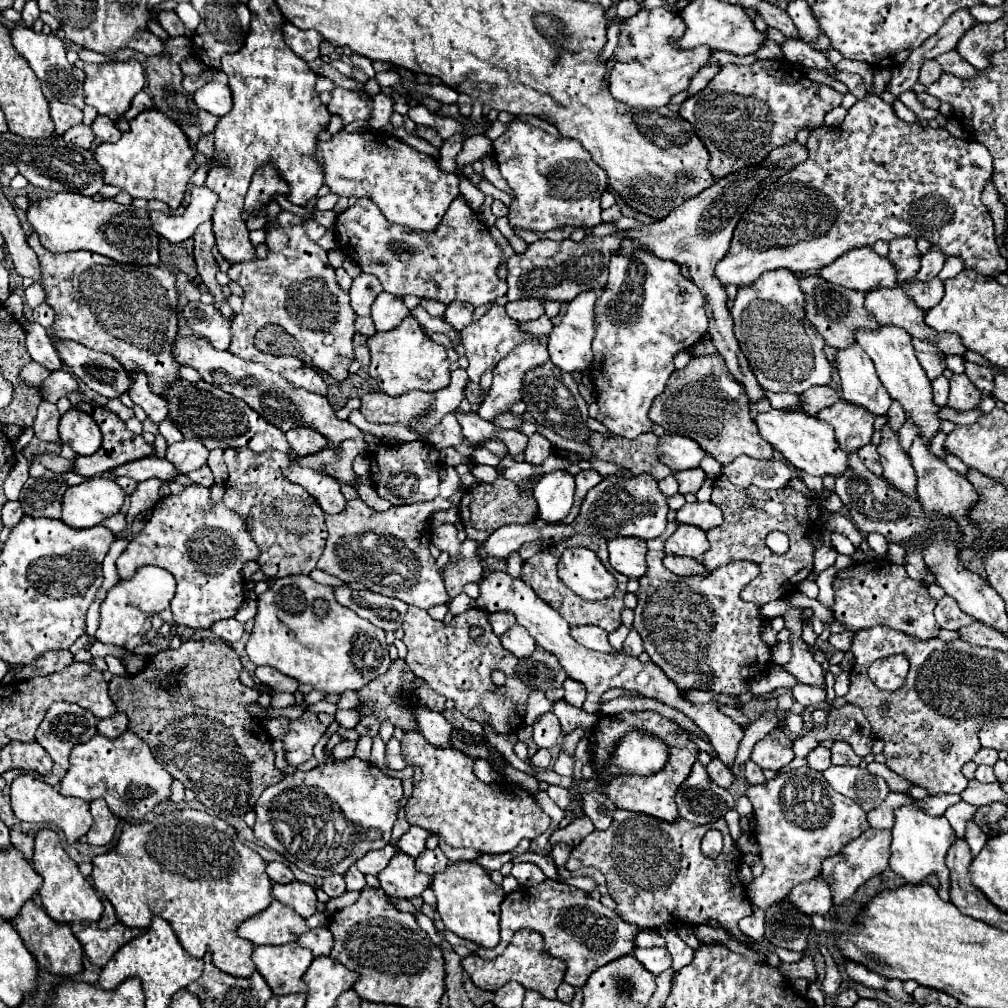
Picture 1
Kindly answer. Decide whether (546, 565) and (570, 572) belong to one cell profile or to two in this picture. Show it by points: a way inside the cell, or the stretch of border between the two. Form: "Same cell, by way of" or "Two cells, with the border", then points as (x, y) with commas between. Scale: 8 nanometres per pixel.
Two cells, with the border (571, 548), (566, 548), (560, 556), (557, 573), (560, 580), (580, 598), (599, 602), (612, 596), (616, 592), (618, 581), (611, 571)

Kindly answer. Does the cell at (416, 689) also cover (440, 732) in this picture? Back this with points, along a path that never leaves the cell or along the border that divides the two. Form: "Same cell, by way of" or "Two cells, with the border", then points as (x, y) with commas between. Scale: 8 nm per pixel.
Two cells, with the border (419, 731), (418, 721), (416, 720), (416, 710), (419, 707), (426, 707), (430, 710), (433, 710), (434, 712), (442, 713)

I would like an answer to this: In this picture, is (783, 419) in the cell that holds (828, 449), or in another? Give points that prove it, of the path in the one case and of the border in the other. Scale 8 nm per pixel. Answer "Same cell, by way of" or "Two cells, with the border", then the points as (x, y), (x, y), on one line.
Same cell, by way of (805, 439)

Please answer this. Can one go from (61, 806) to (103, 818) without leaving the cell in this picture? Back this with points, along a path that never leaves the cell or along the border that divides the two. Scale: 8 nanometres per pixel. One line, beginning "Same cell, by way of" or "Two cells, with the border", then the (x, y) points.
Two cells, with the border (84, 838), (85, 835), (90, 831), (90, 828), (93, 824), (93, 818), (89, 803)

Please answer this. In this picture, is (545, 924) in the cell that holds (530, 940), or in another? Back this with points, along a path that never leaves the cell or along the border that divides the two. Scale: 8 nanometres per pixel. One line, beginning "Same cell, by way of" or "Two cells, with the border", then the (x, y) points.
Two cells, with the border (502, 952), (506, 950), (518, 930), (525, 928), (535, 930), (544, 937), (544, 946), (548, 954), (560, 959), (566, 965), (563, 981)

